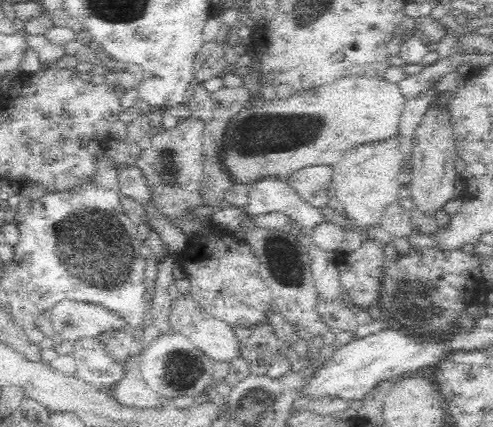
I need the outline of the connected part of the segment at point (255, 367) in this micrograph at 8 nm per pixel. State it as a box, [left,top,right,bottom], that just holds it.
[240,327,280,376]

